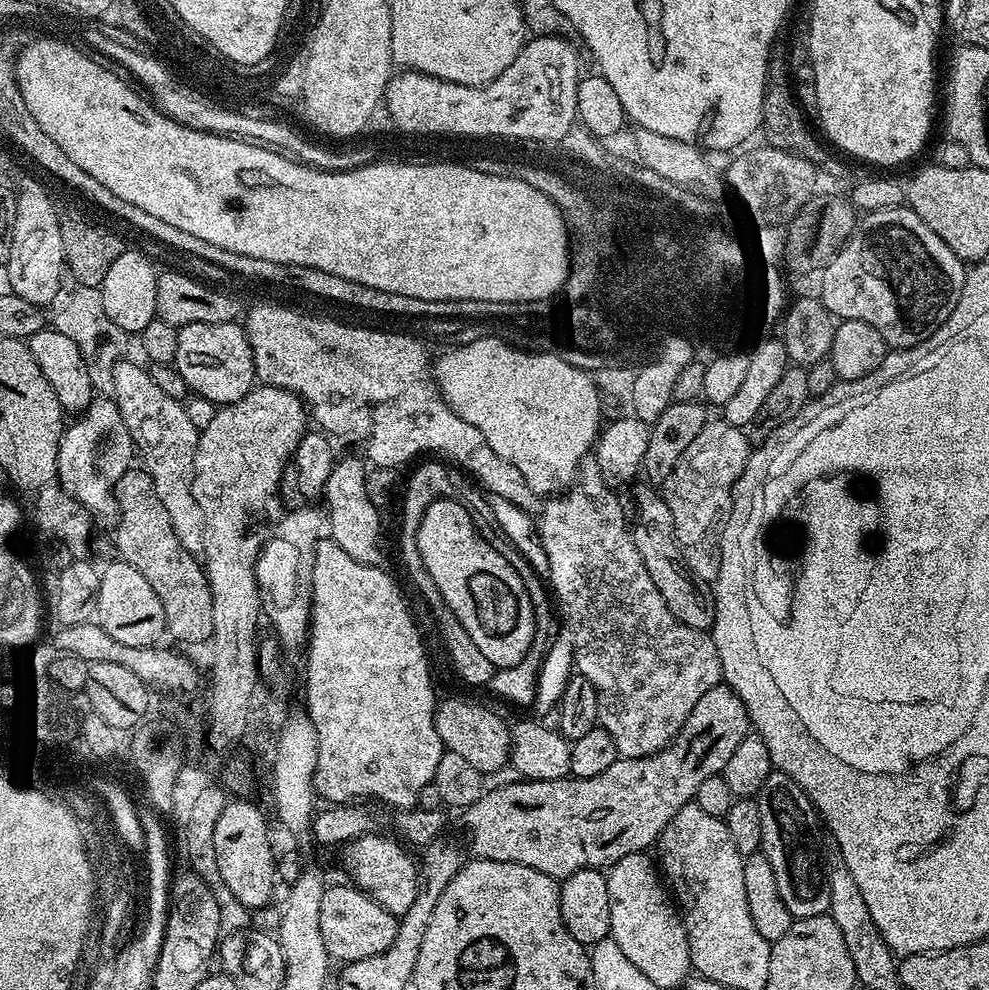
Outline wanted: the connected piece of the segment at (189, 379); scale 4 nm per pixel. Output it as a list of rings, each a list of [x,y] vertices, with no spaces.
[[[239,323],[187,324],[178,331],[178,354],[175,370],[192,388],[212,406],[238,402],[257,383],[254,354],[248,341],[248,333]]]

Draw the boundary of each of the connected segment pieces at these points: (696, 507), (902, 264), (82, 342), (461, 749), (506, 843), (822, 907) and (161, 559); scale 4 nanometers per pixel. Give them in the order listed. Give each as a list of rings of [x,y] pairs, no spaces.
[[[722,418],[709,419],[698,433],[698,438],[694,438],[694,442],[686,446],[682,458],[678,458],[678,463],[674,465],[674,470],[670,470],[670,474],[663,477],[662,495],[666,506],[670,506],[670,518],[674,518],[674,538],[680,547],[685,566],[697,580],[715,582],[720,577],[720,535],[732,509],[732,487],[738,482],[749,458],[748,440],[750,441],[750,436],[745,429],[728,424]]]
[[[901,206],[865,212],[857,219],[848,240],[819,273],[818,295],[834,318],[870,322],[870,326],[882,334],[889,349],[905,349],[926,343],[946,318],[950,318],[954,306],[958,306],[965,275],[965,261],[958,259],[954,250],[950,250],[950,246],[946,246],[946,242],[942,242],[942,238],[938,238],[912,208]]]
[[[64,282],[56,300],[50,305],[50,322],[59,333],[67,335],[77,343],[78,350],[86,361],[93,391],[101,397],[110,398],[114,392],[113,368],[125,357],[129,339],[127,333],[107,317],[99,288]]]
[[[441,699],[436,706],[436,729],[445,749],[466,758],[466,762],[474,765],[474,770],[487,774],[509,763],[512,754],[509,721],[504,721],[484,704]]]
[[[721,682],[716,684],[710,690],[706,690],[706,694],[702,694],[702,698],[698,698],[698,706],[694,706],[694,710],[690,710],[690,718],[686,718],[682,730],[672,739],[671,744],[650,756],[618,758],[614,762],[614,766],[602,770],[602,774],[598,774],[594,778],[582,778],[581,780],[575,778],[521,780],[518,783],[485,792],[478,802],[472,803],[462,814],[472,838],[472,842],[470,841],[471,853],[477,859],[482,860],[518,862],[519,865],[530,866],[555,880],[563,880],[570,874],[576,873],[578,870],[586,870],[587,868],[607,870],[618,862],[618,858],[626,858],[626,854],[648,852],[651,849],[651,844],[653,847],[659,841],[662,830],[666,830],[670,818],[674,818],[674,814],[678,814],[678,810],[682,810],[682,806],[693,803],[698,786],[702,786],[702,782],[706,782],[706,778],[723,773],[726,762],[730,762],[730,757],[734,755],[734,750],[738,750],[738,742],[742,742],[742,738],[746,738],[749,734],[748,707],[742,702],[740,695],[728,687],[727,683]]]
[[[775,770],[762,782],[754,799],[762,813],[762,851],[770,858],[786,910],[794,918],[825,915],[830,906],[830,882],[822,851],[822,828],[812,800],[790,774]]]
[[[133,466],[118,480],[114,493],[118,509],[116,548],[119,559],[124,560],[158,594],[162,610],[166,614],[166,632],[169,637],[181,640],[184,644],[200,644],[211,641],[214,630],[214,602],[208,585],[208,573],[199,559],[184,549],[174,534],[170,514],[162,507],[158,494],[154,494],[154,482],[143,467]]]

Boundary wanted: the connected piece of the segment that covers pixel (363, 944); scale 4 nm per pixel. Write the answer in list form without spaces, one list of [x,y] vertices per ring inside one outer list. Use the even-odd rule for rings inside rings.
[[[351,883],[325,887],[322,906],[318,906],[318,926],[322,926],[322,942],[333,961],[348,962],[365,956],[382,954],[394,942],[397,917]]]

